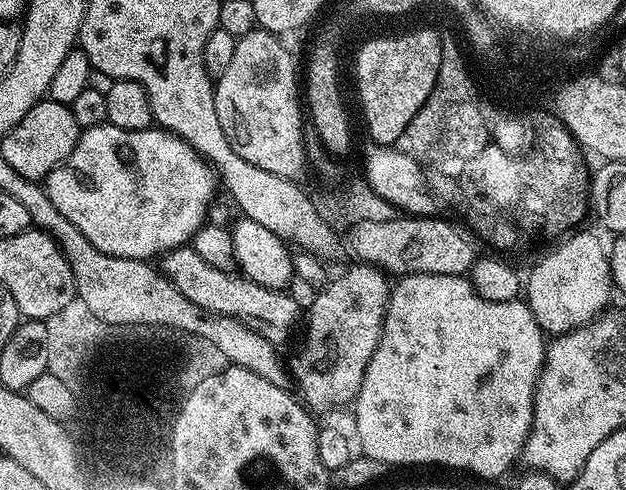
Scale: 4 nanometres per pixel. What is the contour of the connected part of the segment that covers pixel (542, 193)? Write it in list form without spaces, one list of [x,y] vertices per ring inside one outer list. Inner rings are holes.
[[[442,36],[441,62],[439,63],[439,75],[435,79],[435,87],[431,87],[431,95],[427,99],[427,103],[423,103],[423,107],[419,107],[419,111],[415,115],[415,119],[411,119],[407,131],[403,131],[403,135],[399,135],[399,139],[390,145],[366,144],[365,171],[363,171],[364,179],[369,182],[370,187],[379,196],[397,206],[402,212],[411,214],[412,216],[440,216],[448,213],[447,211],[457,211],[466,217],[464,220],[482,238],[485,236],[497,249],[517,249],[520,245],[533,245],[536,241],[550,240],[549,242],[552,242],[554,239],[564,238],[566,234],[576,230],[580,226],[577,224],[584,219],[585,212],[588,214],[591,209],[591,169],[585,166],[586,154],[583,152],[581,146],[578,145],[568,127],[561,122],[560,117],[554,115],[552,112],[549,112],[549,114],[526,111],[523,113],[521,119],[508,121],[505,117],[501,117],[500,113],[493,112],[493,109],[486,108],[485,105],[481,104],[477,97],[474,97],[469,81],[466,81],[465,76],[462,74],[461,65],[463,62],[460,58],[462,50],[457,45],[459,45],[459,41],[456,36]]]

